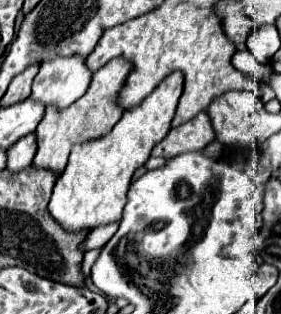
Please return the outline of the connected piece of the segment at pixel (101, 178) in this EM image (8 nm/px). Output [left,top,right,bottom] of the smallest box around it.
[48,71,184,231]

